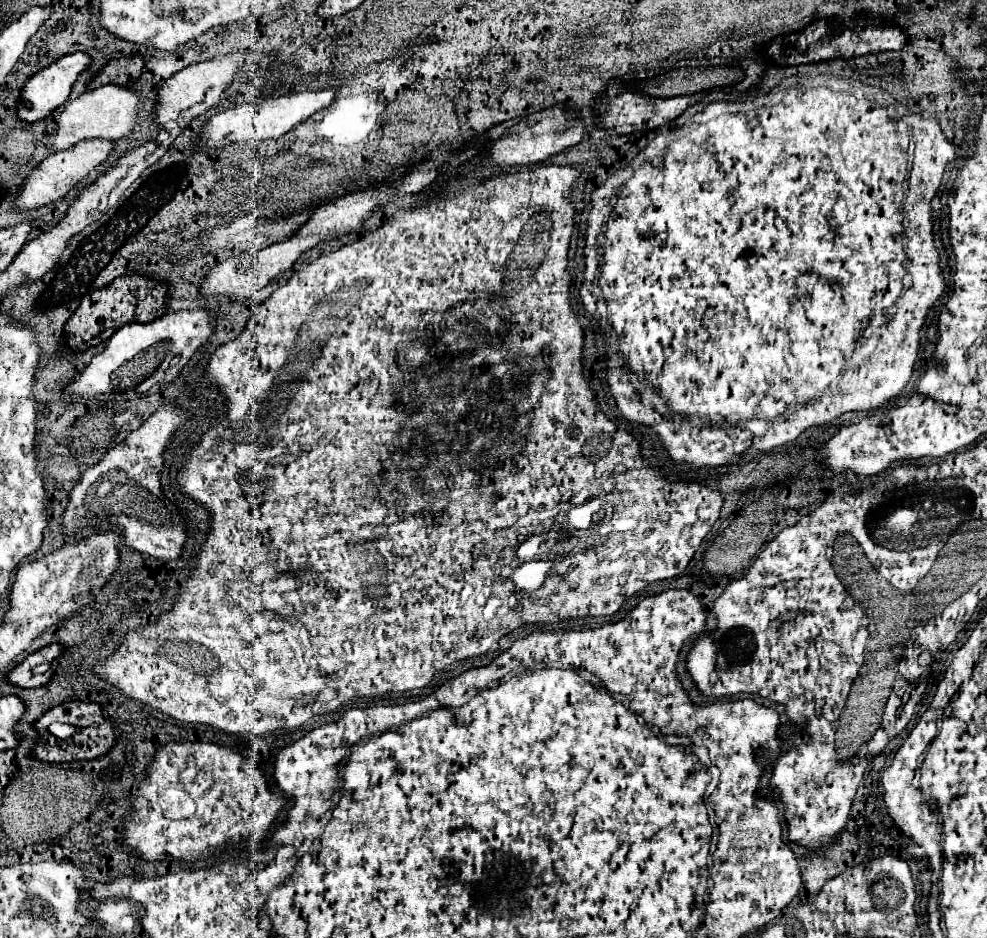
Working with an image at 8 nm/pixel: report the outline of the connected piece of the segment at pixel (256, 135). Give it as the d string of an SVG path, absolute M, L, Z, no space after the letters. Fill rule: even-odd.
M327 87L323 91L321 89L291 91L281 97L269 97L263 103L247 103L233 109L225 109L225 111L215 113L207 121L201 135L209 147L223 147L225 143L233 143L233 141L263 141L263 139L273 139L273 137L277 139L285 135L289 129L293 129L295 125L309 119L313 113L329 107L337 91L339 91L337 87Z

